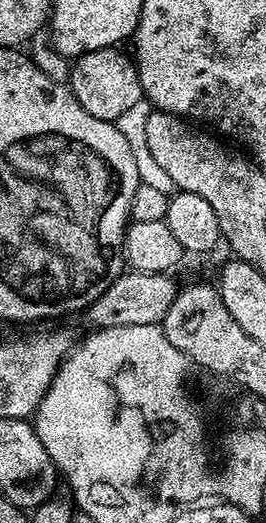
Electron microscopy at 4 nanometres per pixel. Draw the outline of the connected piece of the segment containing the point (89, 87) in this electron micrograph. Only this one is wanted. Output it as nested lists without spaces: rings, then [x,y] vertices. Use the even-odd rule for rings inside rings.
[[[120,48],[100,49],[85,53],[72,62],[73,70],[69,73],[67,84],[69,89],[79,99],[83,108],[95,115],[95,119],[117,122],[123,111],[135,107],[135,103],[143,100],[141,80],[134,58],[120,53]]]

